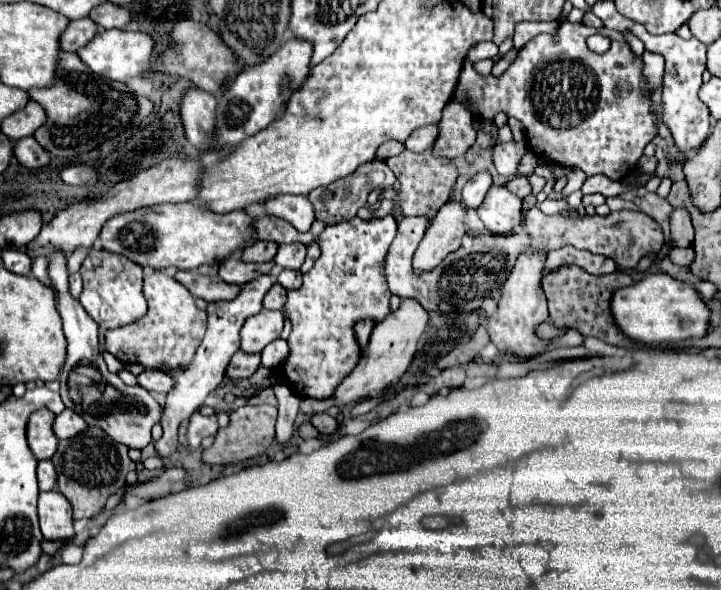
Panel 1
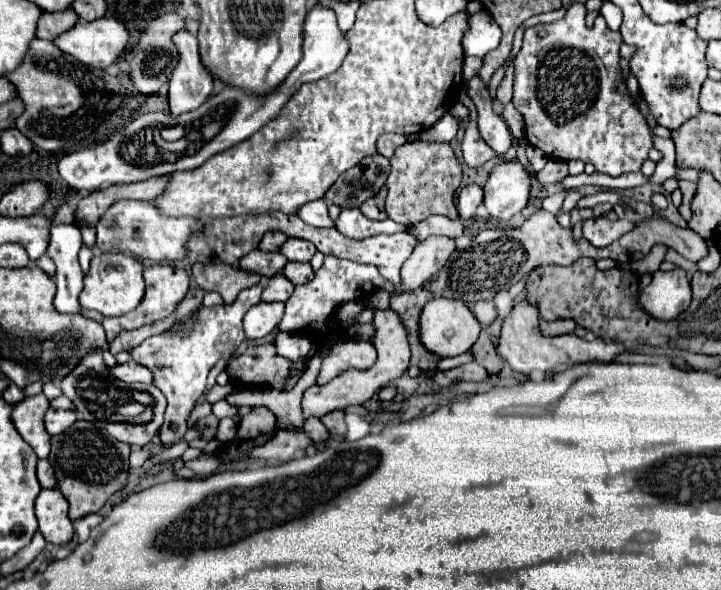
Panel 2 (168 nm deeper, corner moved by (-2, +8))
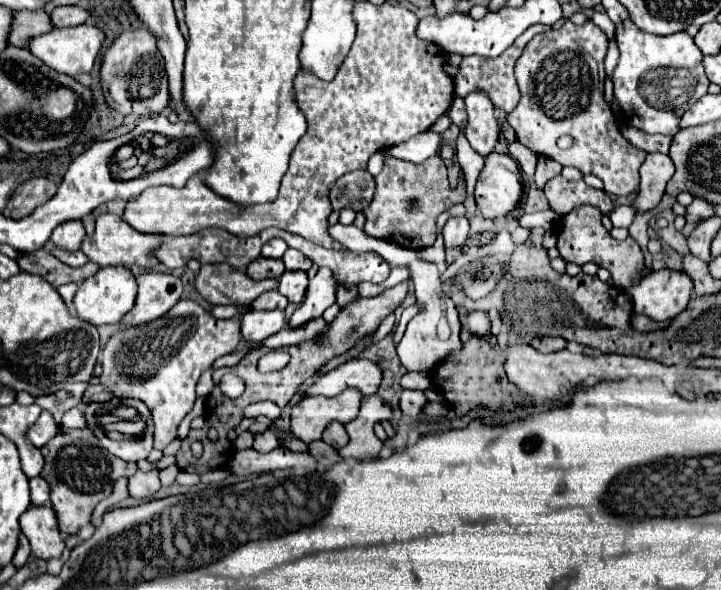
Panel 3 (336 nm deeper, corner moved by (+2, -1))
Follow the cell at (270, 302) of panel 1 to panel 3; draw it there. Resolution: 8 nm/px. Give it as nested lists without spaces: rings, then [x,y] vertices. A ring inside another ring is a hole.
[[[273,289],[273,291],[267,291],[267,293],[259,295],[259,297],[251,303],[251,307],[257,309],[257,311],[267,311],[267,309],[281,309],[281,311],[285,311],[287,303],[289,303],[287,297],[283,297],[277,289]]]

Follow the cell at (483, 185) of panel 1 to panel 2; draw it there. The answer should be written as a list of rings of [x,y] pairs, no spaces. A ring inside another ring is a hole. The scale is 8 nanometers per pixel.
[[[475,184],[465,186],[459,196],[457,196],[457,212],[459,212],[459,220],[467,222],[475,216],[477,206],[483,202],[483,190]]]

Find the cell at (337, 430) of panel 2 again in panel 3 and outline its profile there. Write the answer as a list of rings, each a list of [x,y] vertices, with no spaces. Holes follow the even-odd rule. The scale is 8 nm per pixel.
[[[333,421],[323,433],[323,441],[329,443],[331,447],[335,447],[335,449],[341,449],[341,447],[345,447],[349,443],[349,435],[347,435],[347,431],[345,431],[345,427],[341,423]]]

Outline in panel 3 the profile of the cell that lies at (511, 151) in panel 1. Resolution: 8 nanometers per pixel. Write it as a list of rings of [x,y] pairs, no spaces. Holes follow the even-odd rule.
[[[479,93],[467,95],[465,105],[469,115],[465,137],[481,157],[487,157],[489,153],[495,151],[495,145],[499,143],[499,135],[501,135],[499,123],[493,115],[493,105],[489,97]]]

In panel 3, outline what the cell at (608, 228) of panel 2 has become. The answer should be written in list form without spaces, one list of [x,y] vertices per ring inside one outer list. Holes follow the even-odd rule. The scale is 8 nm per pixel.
[[[583,205],[573,209],[569,215],[565,215],[557,227],[557,247],[565,261],[585,265],[587,261],[597,263],[599,267],[609,269],[613,281],[621,289],[629,289],[637,273],[643,269],[643,253],[633,237],[627,237],[625,241],[617,241],[609,235],[609,231],[601,222],[602,213],[597,207]]]

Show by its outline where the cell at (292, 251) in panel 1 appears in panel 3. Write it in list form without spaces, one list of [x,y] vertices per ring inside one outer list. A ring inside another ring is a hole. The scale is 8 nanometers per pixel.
[[[287,249],[285,255],[283,255],[281,259],[283,259],[285,267],[287,267],[287,269],[293,269],[293,271],[297,271],[297,269],[301,269],[301,271],[309,271],[311,265],[313,265],[313,263],[311,263],[303,253],[299,253],[297,249]]]

